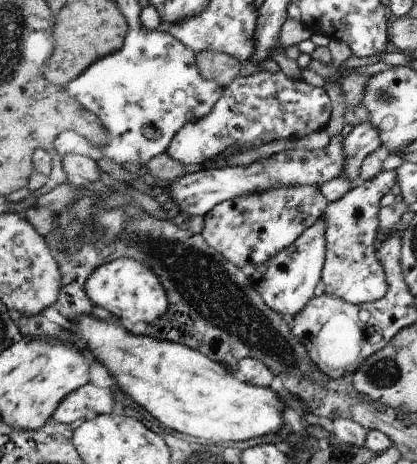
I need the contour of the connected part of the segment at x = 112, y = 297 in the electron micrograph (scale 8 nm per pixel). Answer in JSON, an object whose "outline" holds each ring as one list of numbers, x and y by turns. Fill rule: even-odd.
{"outline":[[117,259,98,267,90,278,86,279,85,290,93,304,132,323,142,321,150,323,168,311,168,297,164,295,164,289,160,287,160,279,150,267,134,259]]}

